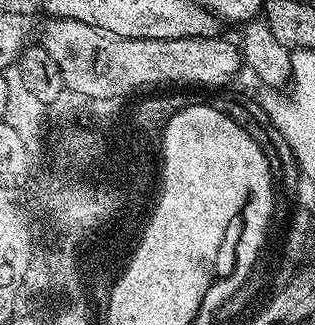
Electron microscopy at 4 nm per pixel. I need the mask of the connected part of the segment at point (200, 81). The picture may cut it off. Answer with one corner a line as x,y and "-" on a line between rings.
50,17
45,20
46,28
42,31
40,38
48,56
56,61
60,74
63,77
63,85
68,90
76,90
84,93
85,96
94,95
108,96
118,95
119,92
129,92
137,96
139,91
145,87
150,89
190,89
186,87
222,87
234,79
238,70
243,70
242,53
237,42
229,43
223,37
212,39
179,39
172,43
148,43
145,39
139,39
133,43
131,39
119,39
116,33
108,33
108,29
96,29
92,25
84,25
84,21
72,21
71,19
60,19

